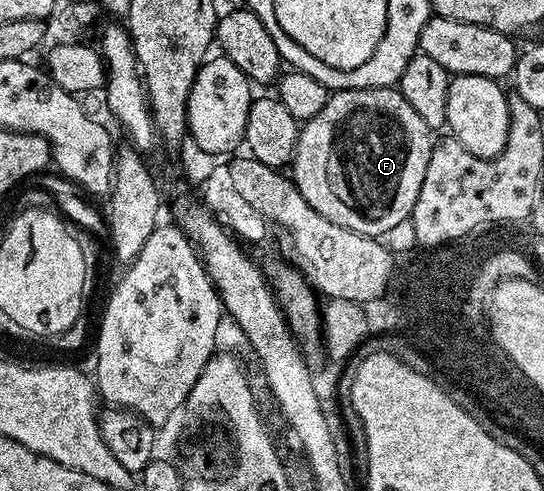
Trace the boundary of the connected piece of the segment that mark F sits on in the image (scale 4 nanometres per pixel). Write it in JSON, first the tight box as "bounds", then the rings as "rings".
{"bounds":[290,86,433,236],"rings":[[[387,86],[338,90],[329,93],[318,116],[300,126],[296,152],[290,163],[290,178],[298,192],[306,196],[306,204],[310,204],[314,212],[326,216],[326,220],[359,234],[386,236],[394,224],[402,224],[402,220],[411,218],[433,145],[433,130],[410,104],[406,104],[399,89]]]}

